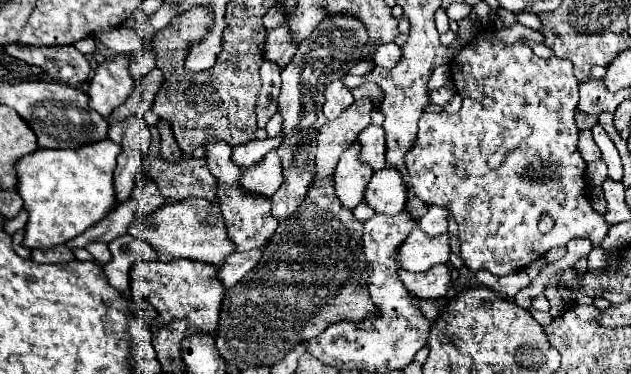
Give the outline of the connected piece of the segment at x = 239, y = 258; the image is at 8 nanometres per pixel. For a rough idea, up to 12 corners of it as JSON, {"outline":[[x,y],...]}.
{"outline":[[267,244],[233,252],[219,268],[223,286],[231,288],[259,264]]}

